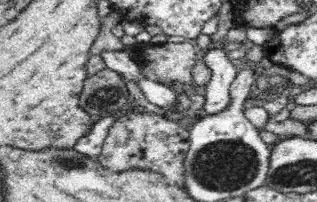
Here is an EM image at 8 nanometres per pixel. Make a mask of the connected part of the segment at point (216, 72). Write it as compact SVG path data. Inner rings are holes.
M214 46L203 54L202 62L210 69L211 75L202 89L204 96L204 114L214 114L227 107L229 88L237 77L239 68L234 65L227 54L230 47Z

